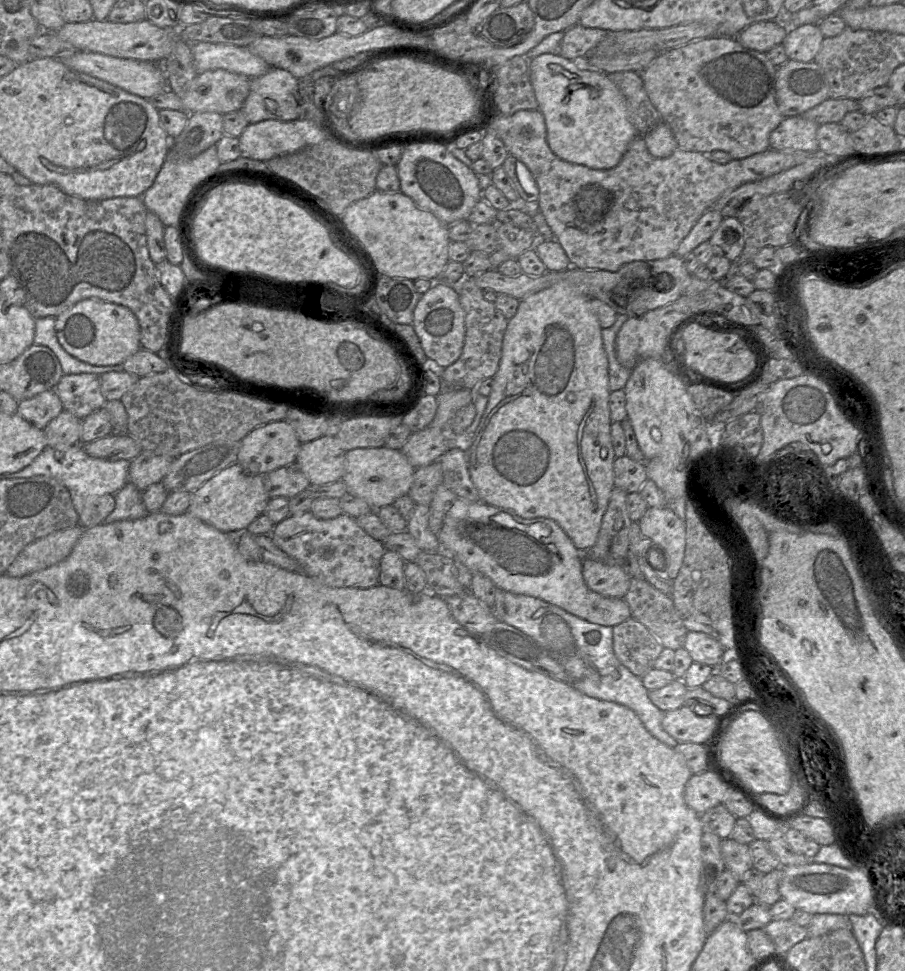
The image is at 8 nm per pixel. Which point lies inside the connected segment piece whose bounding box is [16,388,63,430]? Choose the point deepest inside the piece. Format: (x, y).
(39, 410)

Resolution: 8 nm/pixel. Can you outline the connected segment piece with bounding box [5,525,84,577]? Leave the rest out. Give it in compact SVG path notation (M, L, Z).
M76 525L31 542L9 565L5 574L22 577L61 562L71 553L83 531L83 527Z

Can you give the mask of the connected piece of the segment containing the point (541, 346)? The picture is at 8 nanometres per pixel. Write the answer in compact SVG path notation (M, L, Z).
M553 285L519 300L514 317L508 321L502 344L498 371L493 377L493 388L488 396L486 409L474 432L474 443L468 449L468 470L481 502L495 507L513 510L518 516L531 519L549 518L555 521L571 539L574 546L585 552L597 541L614 485L614 460L609 410L608 358L603 346L602 328L591 305L591 299L569 285Z

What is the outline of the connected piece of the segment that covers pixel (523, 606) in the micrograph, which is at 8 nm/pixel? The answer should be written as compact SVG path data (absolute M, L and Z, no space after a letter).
M502 589L496 591L493 610L498 621L516 627L532 637L562 665L569 676L569 684L577 691L628 707L636 713L645 728L655 738L672 748L679 744L663 729L664 712L649 699L648 690L643 685L642 678L630 672L615 656L613 627L588 622L539 598L514 594Z

